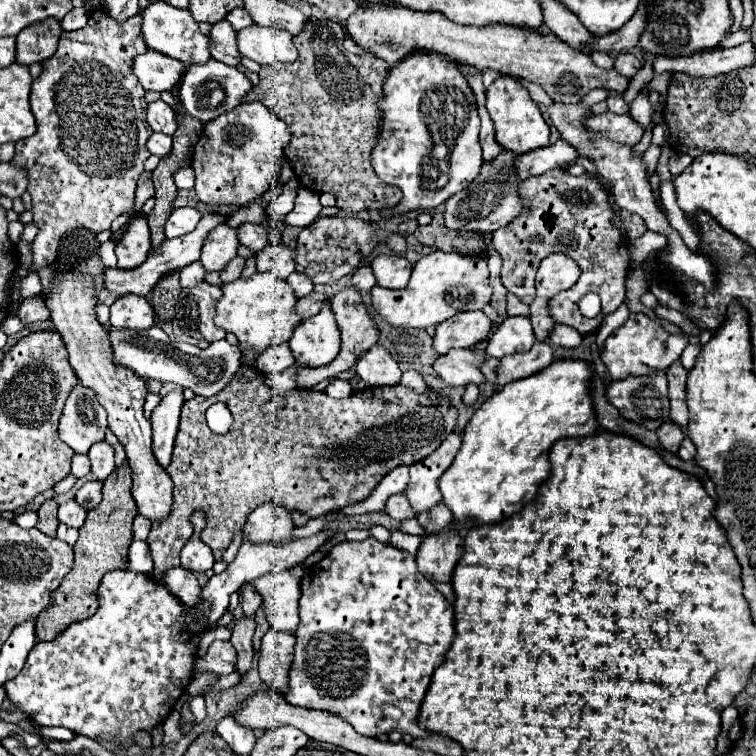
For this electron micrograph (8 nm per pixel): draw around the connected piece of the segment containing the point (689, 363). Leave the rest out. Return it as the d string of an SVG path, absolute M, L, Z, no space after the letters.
M689 344L689 346L683 350L681 364L683 364L687 370L689 370L689 368L693 368L695 358L697 358L697 354L699 354L699 350L701 350L701 344Z

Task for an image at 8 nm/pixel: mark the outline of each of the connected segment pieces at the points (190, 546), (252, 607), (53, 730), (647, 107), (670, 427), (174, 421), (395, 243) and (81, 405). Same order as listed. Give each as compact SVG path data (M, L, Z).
M195 534L181 550L181 566L191 572L207 572L213 568L213 564L213 550L207 544L203 544L199 534Z
M245 588L243 594L241 594L241 606L243 606L243 612L247 616L255 616L255 612L261 608L263 604L263 598L253 590L253 588Z
M37 726L35 730L43 738L48 740L70 741L75 737L73 732L64 727Z
M637 96L635 98L635 102L631 104L631 116L645 128L645 130L649 130L651 128L651 124L653 124L653 108L651 108L651 104L649 104L649 100L645 98L645 96Z
M665 422L663 426L657 428L657 436L659 436L659 442L663 444L663 448L675 454L679 450L681 440L685 438L685 432L681 426L677 426L673 422Z
M173 390L167 396L163 396L159 406L151 414L153 454L161 468L167 468L171 464L171 454L173 454L173 444L175 444L175 434L177 434L183 402L185 402L183 392Z
M391 234L389 240L387 240L387 246L389 246L395 254L405 254L405 250L407 250L407 242L405 242L405 238L403 238L401 234Z
M79 384L75 390L71 390L71 394L63 406L63 414L59 420L59 438L67 446L71 446L77 454L87 454L95 442L101 442L105 438L105 430L107 430L105 408L97 402L97 396L95 396L95 392L91 392L91 388L83 388Z

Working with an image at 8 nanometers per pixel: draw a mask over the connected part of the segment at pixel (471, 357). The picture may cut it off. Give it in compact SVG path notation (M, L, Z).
M455 348L433 362L433 374L439 376L447 386L465 386L469 382L481 384L485 382L485 378L479 370L479 364L485 358L487 354L475 354L471 350Z

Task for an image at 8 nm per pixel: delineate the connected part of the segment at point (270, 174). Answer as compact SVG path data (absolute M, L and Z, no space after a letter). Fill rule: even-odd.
M261 102L239 104L231 112L225 112L223 116L211 120L211 124L203 124L203 134L195 144L195 154L191 162L191 168L195 170L197 198L205 204L245 206L247 202L263 196L263 192L275 182L279 174L281 156L289 140L291 140L291 132L287 130L287 126Z

